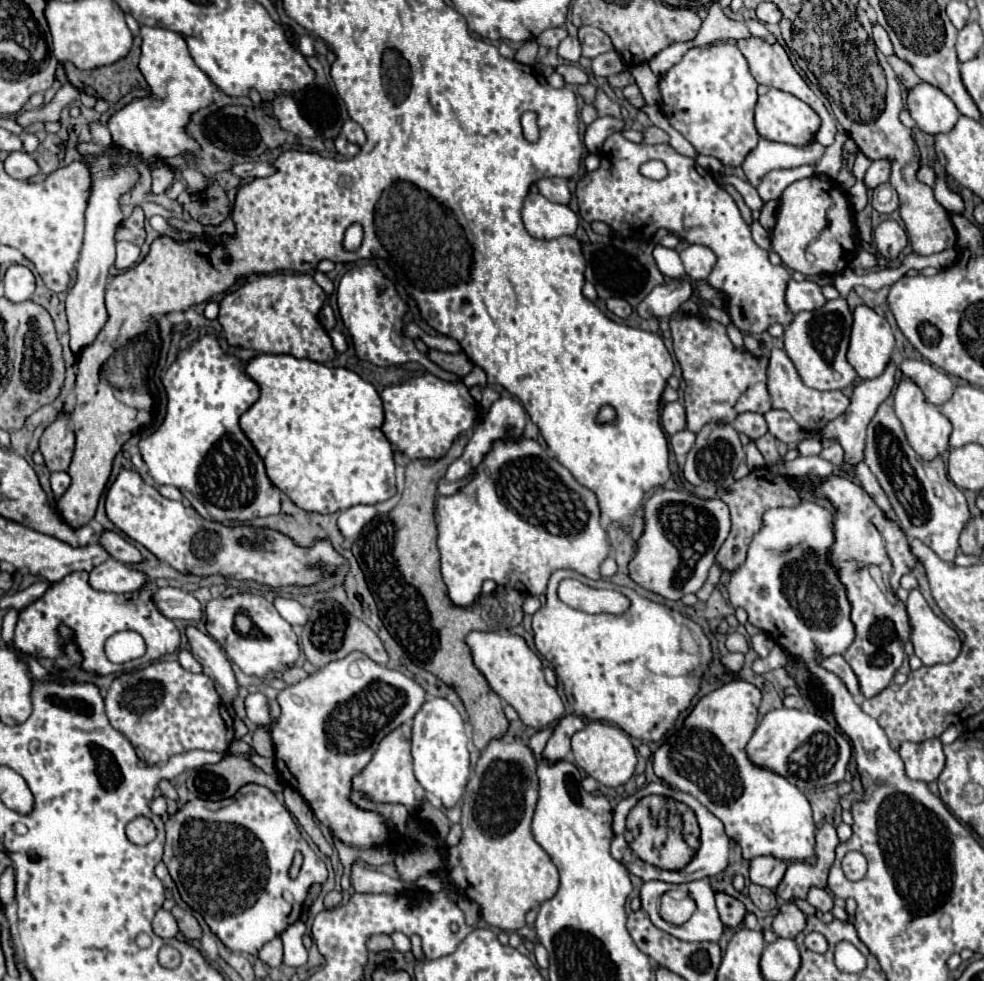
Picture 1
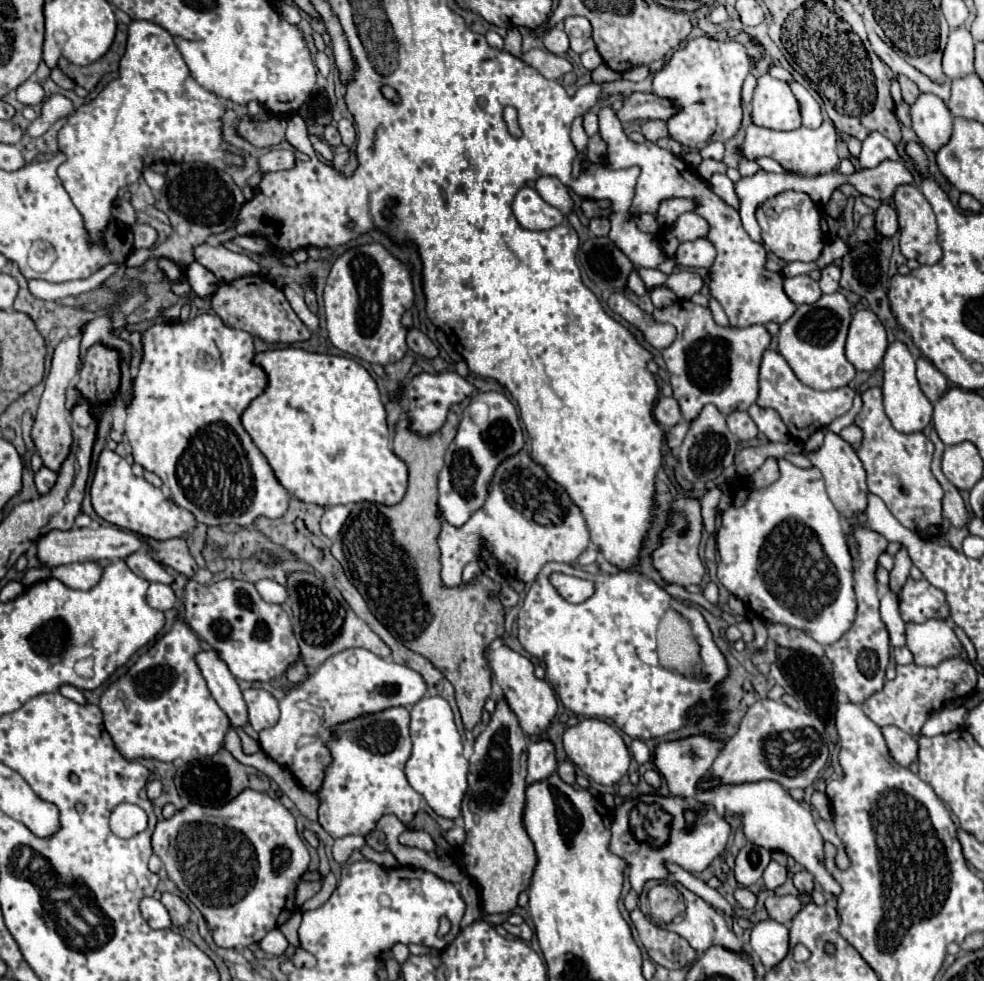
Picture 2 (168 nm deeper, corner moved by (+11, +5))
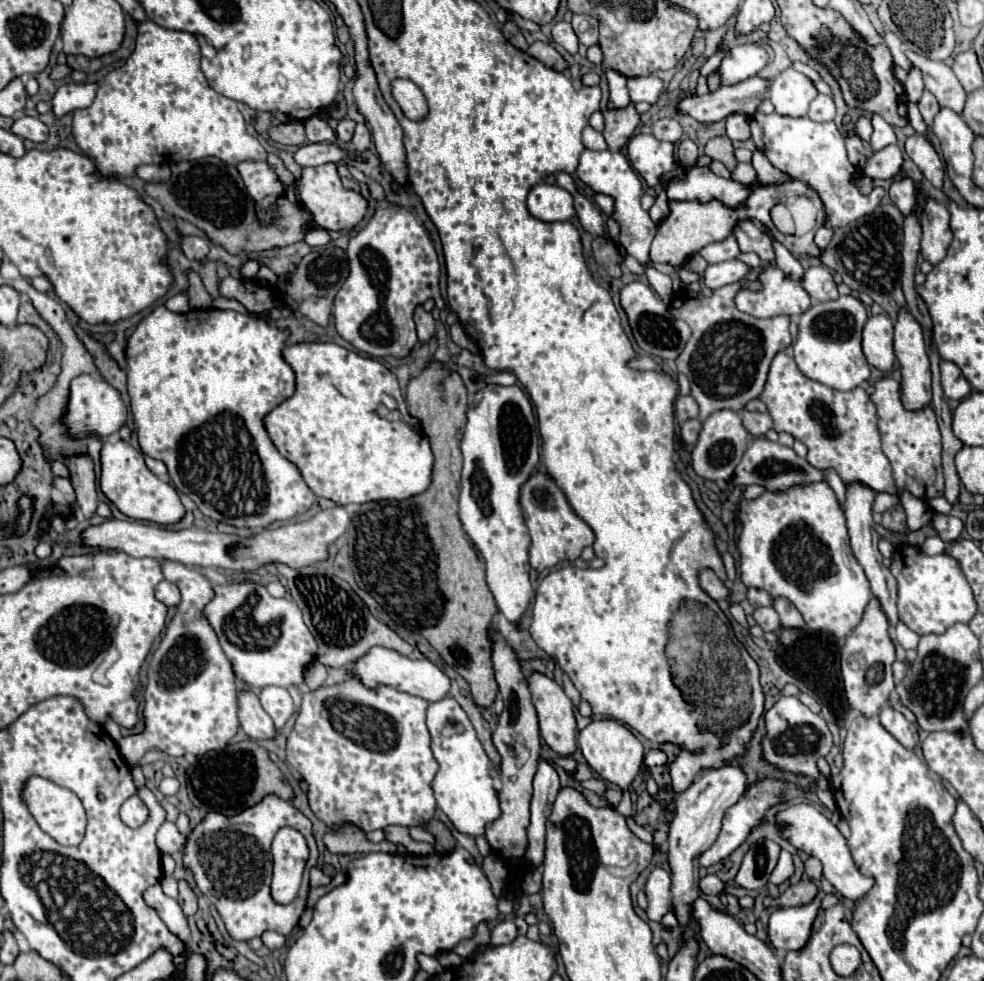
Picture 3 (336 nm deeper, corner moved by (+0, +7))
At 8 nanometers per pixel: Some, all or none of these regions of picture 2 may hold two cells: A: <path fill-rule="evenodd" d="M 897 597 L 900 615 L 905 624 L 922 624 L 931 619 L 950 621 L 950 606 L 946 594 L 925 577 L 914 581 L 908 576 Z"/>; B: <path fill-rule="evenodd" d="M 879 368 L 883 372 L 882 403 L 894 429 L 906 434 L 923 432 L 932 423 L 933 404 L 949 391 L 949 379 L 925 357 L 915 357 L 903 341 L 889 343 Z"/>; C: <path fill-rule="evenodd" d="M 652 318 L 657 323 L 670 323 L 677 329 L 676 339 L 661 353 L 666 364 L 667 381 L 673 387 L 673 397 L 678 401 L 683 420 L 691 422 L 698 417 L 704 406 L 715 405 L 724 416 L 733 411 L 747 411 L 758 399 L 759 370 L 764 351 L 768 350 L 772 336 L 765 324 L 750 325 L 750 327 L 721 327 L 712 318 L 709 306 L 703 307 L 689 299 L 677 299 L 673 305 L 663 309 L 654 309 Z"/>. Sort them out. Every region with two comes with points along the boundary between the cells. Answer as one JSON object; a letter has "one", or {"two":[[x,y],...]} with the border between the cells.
{"A":"one","B":{"two":[[916,357],[914,361],[917,381],[923,394],[932,404]]},"C":"one"}

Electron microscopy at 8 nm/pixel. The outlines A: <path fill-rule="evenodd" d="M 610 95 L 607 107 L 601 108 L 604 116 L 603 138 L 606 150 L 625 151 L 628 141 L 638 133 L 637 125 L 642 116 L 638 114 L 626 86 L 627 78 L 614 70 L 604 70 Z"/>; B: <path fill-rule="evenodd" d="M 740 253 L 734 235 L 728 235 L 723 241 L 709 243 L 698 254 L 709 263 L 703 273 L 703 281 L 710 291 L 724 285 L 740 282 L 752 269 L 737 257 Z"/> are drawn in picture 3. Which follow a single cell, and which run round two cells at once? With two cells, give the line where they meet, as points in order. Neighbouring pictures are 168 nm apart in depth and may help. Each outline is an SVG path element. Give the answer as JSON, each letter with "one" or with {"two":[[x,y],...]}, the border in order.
{"A":{"two":[[632,102],[624,108],[607,107]]},"B":{"two":[[736,258],[722,261],[709,264]]}}

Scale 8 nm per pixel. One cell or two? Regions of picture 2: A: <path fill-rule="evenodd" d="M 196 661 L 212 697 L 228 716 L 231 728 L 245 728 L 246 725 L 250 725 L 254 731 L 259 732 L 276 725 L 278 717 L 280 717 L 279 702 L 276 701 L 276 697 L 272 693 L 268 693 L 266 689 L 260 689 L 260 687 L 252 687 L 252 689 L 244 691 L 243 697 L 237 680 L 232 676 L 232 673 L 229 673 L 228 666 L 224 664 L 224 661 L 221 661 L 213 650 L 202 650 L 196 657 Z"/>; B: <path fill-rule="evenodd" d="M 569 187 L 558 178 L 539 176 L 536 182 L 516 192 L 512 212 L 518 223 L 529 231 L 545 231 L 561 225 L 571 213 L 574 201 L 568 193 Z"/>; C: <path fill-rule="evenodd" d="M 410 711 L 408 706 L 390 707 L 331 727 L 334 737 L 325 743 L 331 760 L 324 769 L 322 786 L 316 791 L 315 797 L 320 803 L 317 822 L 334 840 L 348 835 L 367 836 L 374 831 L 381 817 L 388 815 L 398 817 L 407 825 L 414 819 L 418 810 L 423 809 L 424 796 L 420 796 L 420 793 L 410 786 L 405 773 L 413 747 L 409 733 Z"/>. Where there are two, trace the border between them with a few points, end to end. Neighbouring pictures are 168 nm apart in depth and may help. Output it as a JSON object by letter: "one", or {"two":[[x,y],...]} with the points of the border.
{"A":{"two":[[244,697],[243,700],[247,706],[248,724]]},"B":{"two":[[533,184],[535,190],[565,216]]},"C":"one"}

